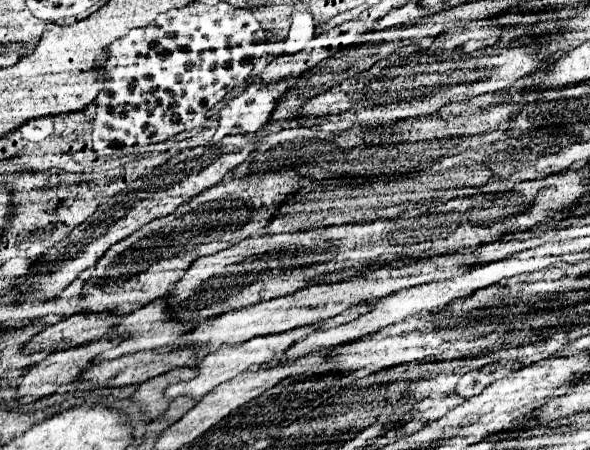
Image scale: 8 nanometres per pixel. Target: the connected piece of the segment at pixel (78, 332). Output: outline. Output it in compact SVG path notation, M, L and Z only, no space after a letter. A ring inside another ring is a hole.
M74 314L60 320L54 326L44 328L34 338L30 338L22 352L52 352L52 350L66 350L108 334L108 330L118 320L110 314Z

